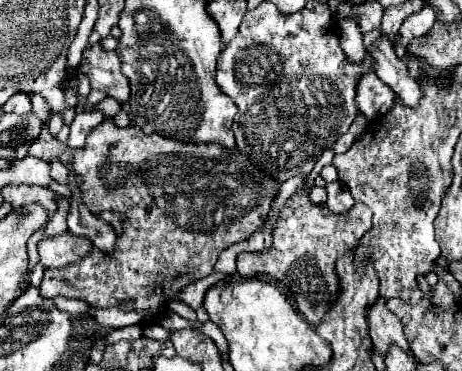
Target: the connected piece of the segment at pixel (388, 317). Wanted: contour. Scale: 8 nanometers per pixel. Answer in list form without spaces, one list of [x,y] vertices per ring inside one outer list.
[[[379,297],[377,303],[373,303],[367,309],[367,321],[369,321],[369,337],[381,355],[385,355],[391,345],[399,345],[401,349],[411,351],[403,335],[403,325],[399,323],[399,319],[395,319],[391,311],[387,311],[383,297]]]

